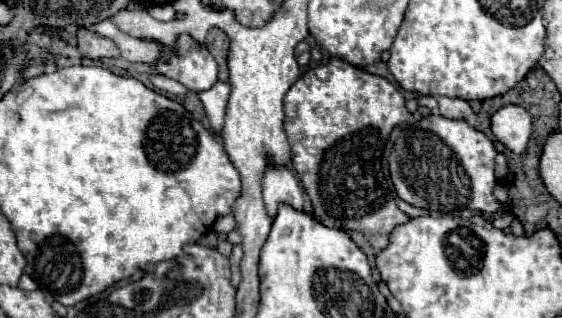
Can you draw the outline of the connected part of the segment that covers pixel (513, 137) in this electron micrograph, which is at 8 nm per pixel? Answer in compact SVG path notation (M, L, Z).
M503 106L493 114L491 130L513 154L523 154L531 136L531 116L523 106Z

